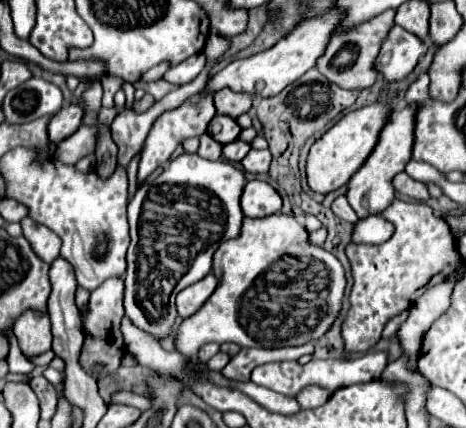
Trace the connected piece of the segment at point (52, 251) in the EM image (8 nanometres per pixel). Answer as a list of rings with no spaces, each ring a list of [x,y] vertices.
[[[25,218],[21,222],[23,236],[29,240],[33,252],[47,264],[51,264],[59,256],[61,240],[57,234],[53,234],[49,228],[43,228],[41,224],[35,224],[31,218]]]

